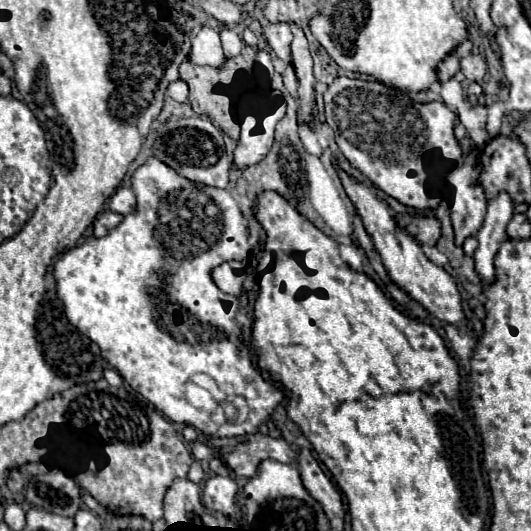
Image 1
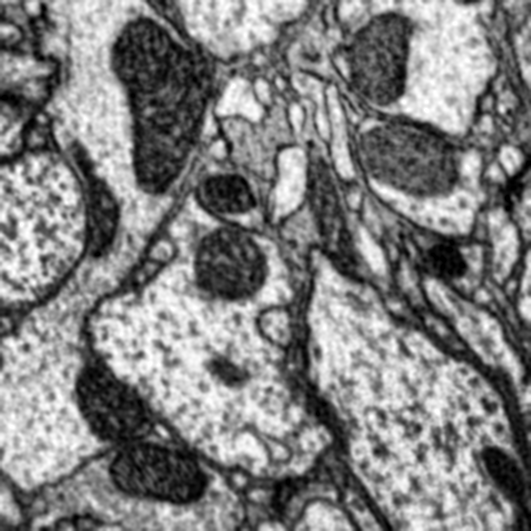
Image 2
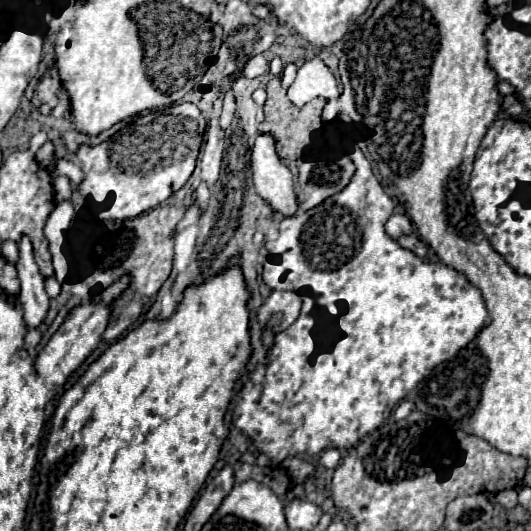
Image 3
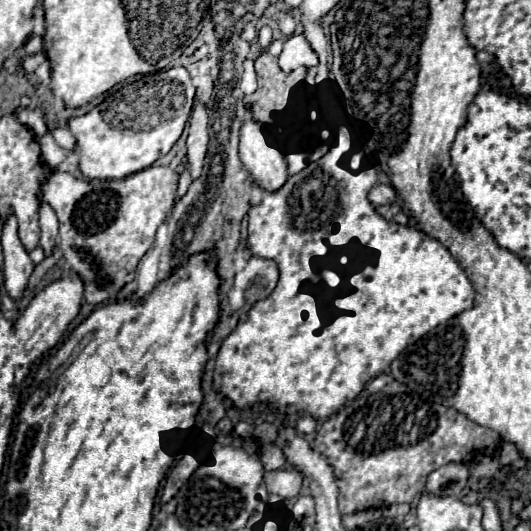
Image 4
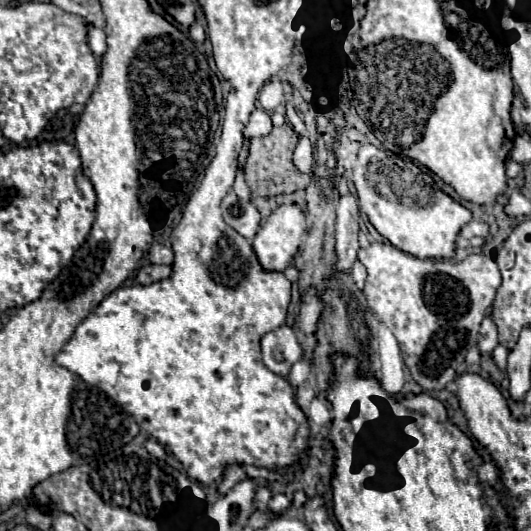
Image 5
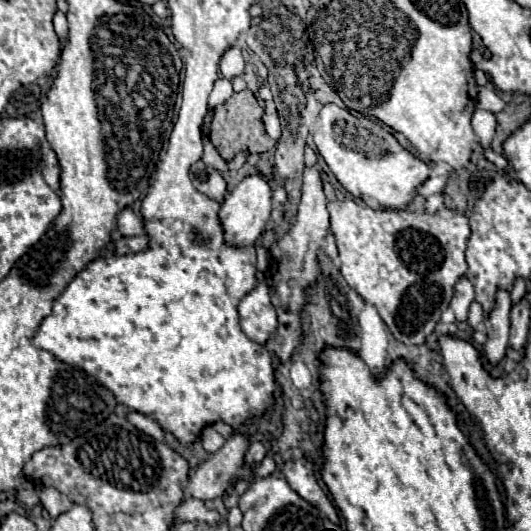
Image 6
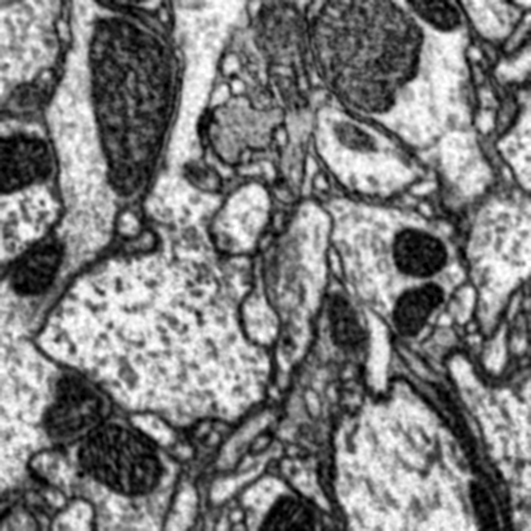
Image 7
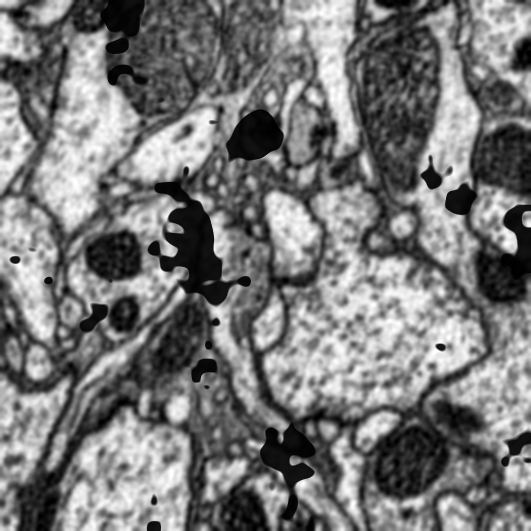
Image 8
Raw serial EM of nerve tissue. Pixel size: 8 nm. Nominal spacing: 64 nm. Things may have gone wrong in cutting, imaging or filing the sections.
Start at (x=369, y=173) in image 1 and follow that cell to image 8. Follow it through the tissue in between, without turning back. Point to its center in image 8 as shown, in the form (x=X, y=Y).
(x=175, y=153)

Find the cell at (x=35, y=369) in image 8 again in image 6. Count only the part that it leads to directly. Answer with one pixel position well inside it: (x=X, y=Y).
(x=499, y=324)

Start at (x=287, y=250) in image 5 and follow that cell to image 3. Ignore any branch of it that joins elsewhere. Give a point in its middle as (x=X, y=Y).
(x=271, y=178)

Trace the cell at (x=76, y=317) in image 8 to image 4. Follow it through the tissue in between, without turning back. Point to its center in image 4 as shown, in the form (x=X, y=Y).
(x=49, y=225)

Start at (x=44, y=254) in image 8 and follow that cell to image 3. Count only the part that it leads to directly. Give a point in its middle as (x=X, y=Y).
(x=19, y=207)

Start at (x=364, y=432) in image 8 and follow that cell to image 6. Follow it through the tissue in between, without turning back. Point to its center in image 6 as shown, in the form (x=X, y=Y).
(x=148, y=425)

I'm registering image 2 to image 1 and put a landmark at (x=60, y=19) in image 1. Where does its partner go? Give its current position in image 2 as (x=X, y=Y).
(x=90, y=72)

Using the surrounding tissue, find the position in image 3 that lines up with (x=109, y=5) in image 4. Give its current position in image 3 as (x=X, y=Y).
(x=121, y=43)

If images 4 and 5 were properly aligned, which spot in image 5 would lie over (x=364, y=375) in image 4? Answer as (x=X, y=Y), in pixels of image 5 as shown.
(x=164, y=436)

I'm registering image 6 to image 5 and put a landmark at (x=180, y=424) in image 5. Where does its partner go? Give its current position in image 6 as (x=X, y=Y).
(x=160, y=393)

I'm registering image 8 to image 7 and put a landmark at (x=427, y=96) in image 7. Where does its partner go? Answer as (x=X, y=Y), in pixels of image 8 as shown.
(x=103, y=96)

